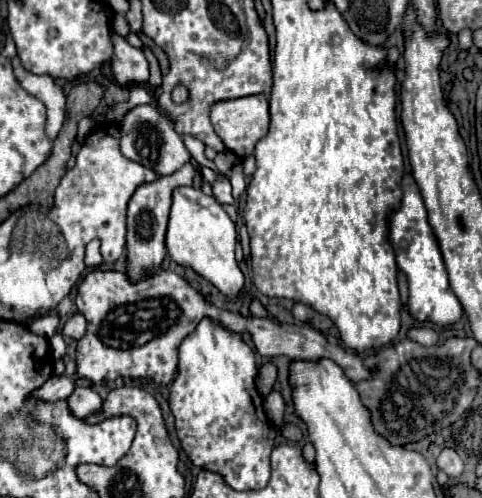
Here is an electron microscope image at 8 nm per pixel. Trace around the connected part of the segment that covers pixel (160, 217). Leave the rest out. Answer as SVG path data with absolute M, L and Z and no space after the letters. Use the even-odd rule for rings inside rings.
M187 162L181 170L177 170L171 176L159 176L151 184L141 184L131 200L129 200L129 210L127 210L127 274L131 280L141 280L147 270L155 270L163 258L165 258L165 230L167 230L167 220L169 220L169 210L171 210L171 196L173 190L179 186L191 186L197 170L191 162Z

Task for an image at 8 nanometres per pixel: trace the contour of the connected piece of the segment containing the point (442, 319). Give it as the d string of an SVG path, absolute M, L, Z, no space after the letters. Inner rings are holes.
M413 176L403 178L403 204L397 212L389 218L389 240L397 254L397 266L405 272L409 282L409 312L419 322L435 322L439 326L449 326L461 318L461 302L453 294L447 270L441 258L441 250L437 244L437 238L427 222L427 210L423 204L423 198L419 194L419 188L413 180Z

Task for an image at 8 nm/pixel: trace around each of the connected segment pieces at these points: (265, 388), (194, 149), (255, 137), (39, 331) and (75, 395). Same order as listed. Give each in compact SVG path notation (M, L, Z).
M267 362L259 368L259 374L257 374L255 382L257 382L257 390L259 390L261 396L267 396L273 390L275 378L277 378L277 368L271 362Z
M183 136L183 142L185 142L185 146L187 146L187 150L191 152L191 156L201 164L201 166L209 166L209 168L213 168L213 170L217 170L215 168L215 164L211 162L211 160L207 160L205 158L205 154L203 154L203 150L205 150L205 144L201 142L201 140L195 140L193 136Z
M263 94L215 102L211 106L211 124L215 128L215 134L223 140L225 148L235 152L239 158L245 158L245 156L253 154L255 144L269 130L269 102L267 102L267 98Z
M51 314L51 316L35 318L29 328L31 328L31 332L35 332L35 336L51 338L51 336L57 332L57 326L59 326L59 316L53 316L53 314Z
M75 386L75 392L71 392L71 396L67 398L71 414L77 418L87 418L89 414L97 412L101 408L101 402L101 396L89 386Z

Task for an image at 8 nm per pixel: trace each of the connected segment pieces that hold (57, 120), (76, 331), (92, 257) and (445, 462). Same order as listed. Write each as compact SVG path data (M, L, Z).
M17 56L13 58L13 72L15 72L15 78L19 80L19 84L29 94L33 94L35 98L39 98L45 104L45 108L47 108L47 136L51 140L55 140L55 136L59 134L59 130L63 126L65 114L67 114L63 90L59 86L55 86L53 78L49 78L49 76L35 76L35 74L27 72L21 66L21 60Z
M73 314L67 322L65 322L65 326L63 326L63 334L65 336L71 336L71 338L75 338L75 340L79 340L83 334L85 334L85 330L87 330L87 320L85 320L85 316L83 314Z
M97 238L87 246L87 254L85 254L85 264L87 266L99 266L103 262L101 252L99 252L99 246L101 246L101 242Z
M445 448L439 458L437 458L437 466L439 470L443 470L449 478L459 478L461 472L463 472L463 460L457 456L455 450L451 448Z

